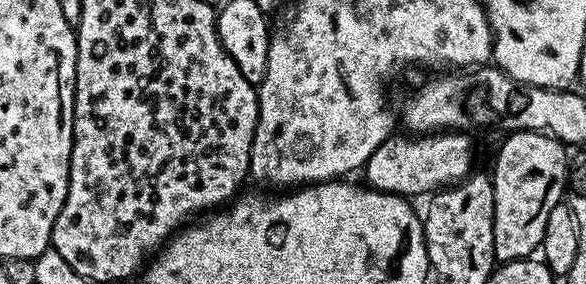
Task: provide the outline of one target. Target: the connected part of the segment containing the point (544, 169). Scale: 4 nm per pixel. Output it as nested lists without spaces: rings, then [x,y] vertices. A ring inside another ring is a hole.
[[[512,132],[505,139],[506,141],[498,148],[498,157],[494,160],[494,172],[492,171],[494,181],[494,258],[498,262],[525,260],[533,257],[541,249],[544,230],[548,226],[548,214],[552,214],[552,210],[557,204],[563,203],[564,193],[568,188],[568,164],[566,168],[568,148],[561,140],[555,140],[553,136],[545,136],[539,132]]]

